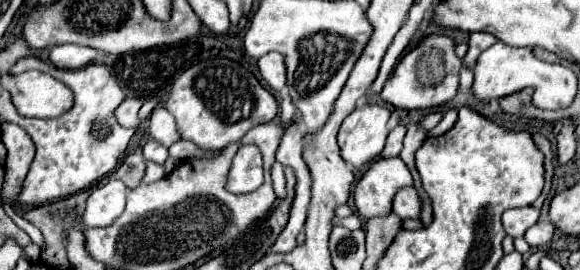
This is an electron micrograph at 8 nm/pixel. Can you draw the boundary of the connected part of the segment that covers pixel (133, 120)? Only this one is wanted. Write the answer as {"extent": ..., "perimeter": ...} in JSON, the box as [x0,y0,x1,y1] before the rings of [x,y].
{"extent":[115,98,143,128],"perimeter":[[[127,98],[117,110],[115,116],[119,118],[119,122],[123,122],[123,126],[129,128],[139,128],[141,126],[141,118],[139,118],[139,108],[143,104],[143,98]]]}

